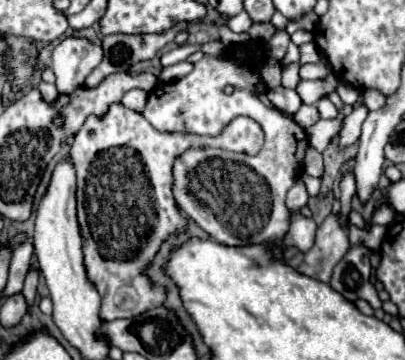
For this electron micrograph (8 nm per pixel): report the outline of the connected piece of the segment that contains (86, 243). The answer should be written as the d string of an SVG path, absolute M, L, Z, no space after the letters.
M120 103L110 105L110 109L102 115L90 115L82 129L74 135L70 145L70 161L76 171L76 205L78 205L78 223L82 235L82 251L84 251L84 267L88 281L96 287L102 297L100 319L114 321L114 319L130 319L138 317L164 301L164 289L152 287L150 281L142 275L142 269L150 263L154 253L158 251L160 243L170 235L186 227L188 219L178 209L172 197L172 163L174 159L192 145L208 145L208 147L222 147L236 153L258 153L264 143L264 133L260 125L246 117L238 115L218 135L196 135L196 133L160 133L156 131L142 113L136 113Z

